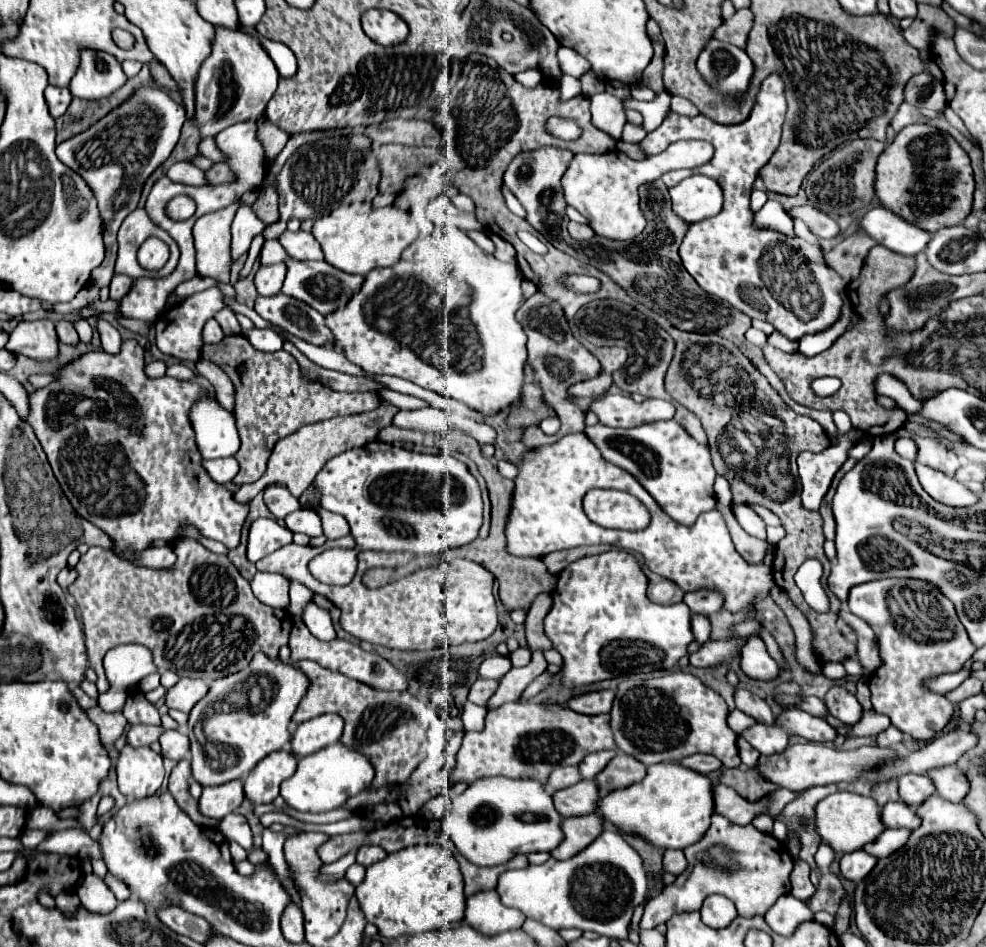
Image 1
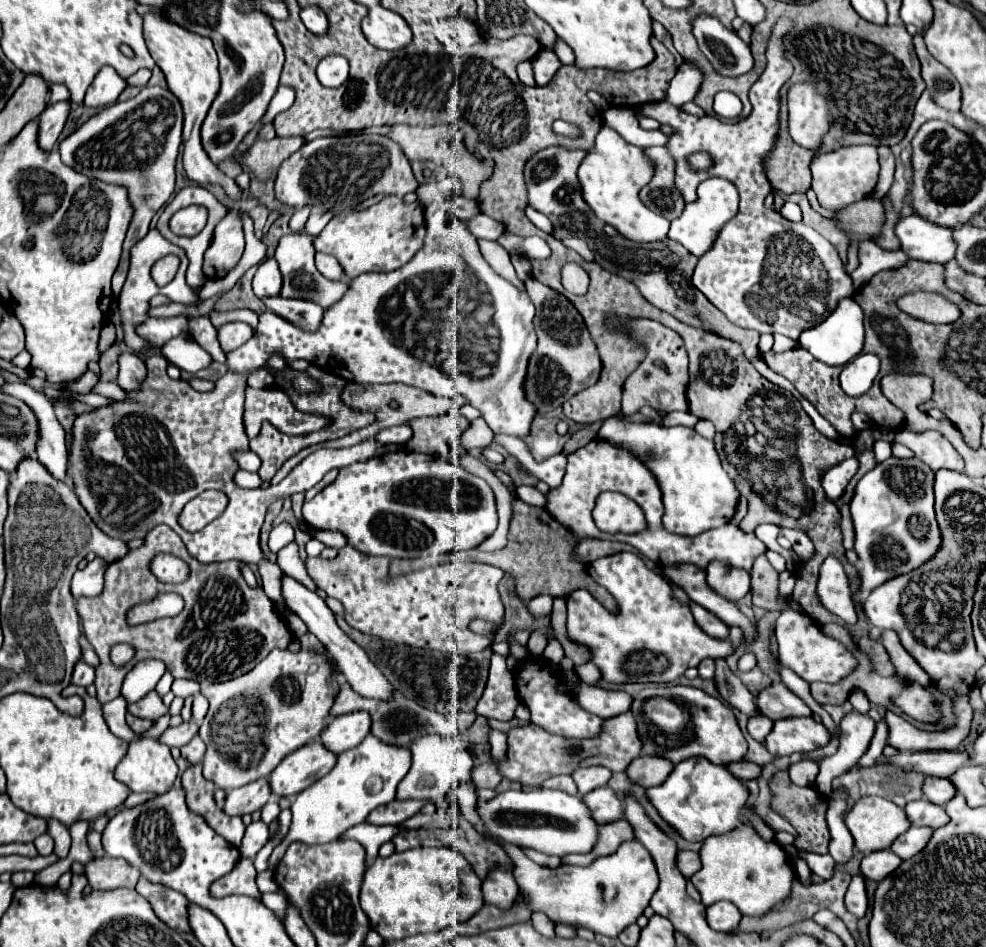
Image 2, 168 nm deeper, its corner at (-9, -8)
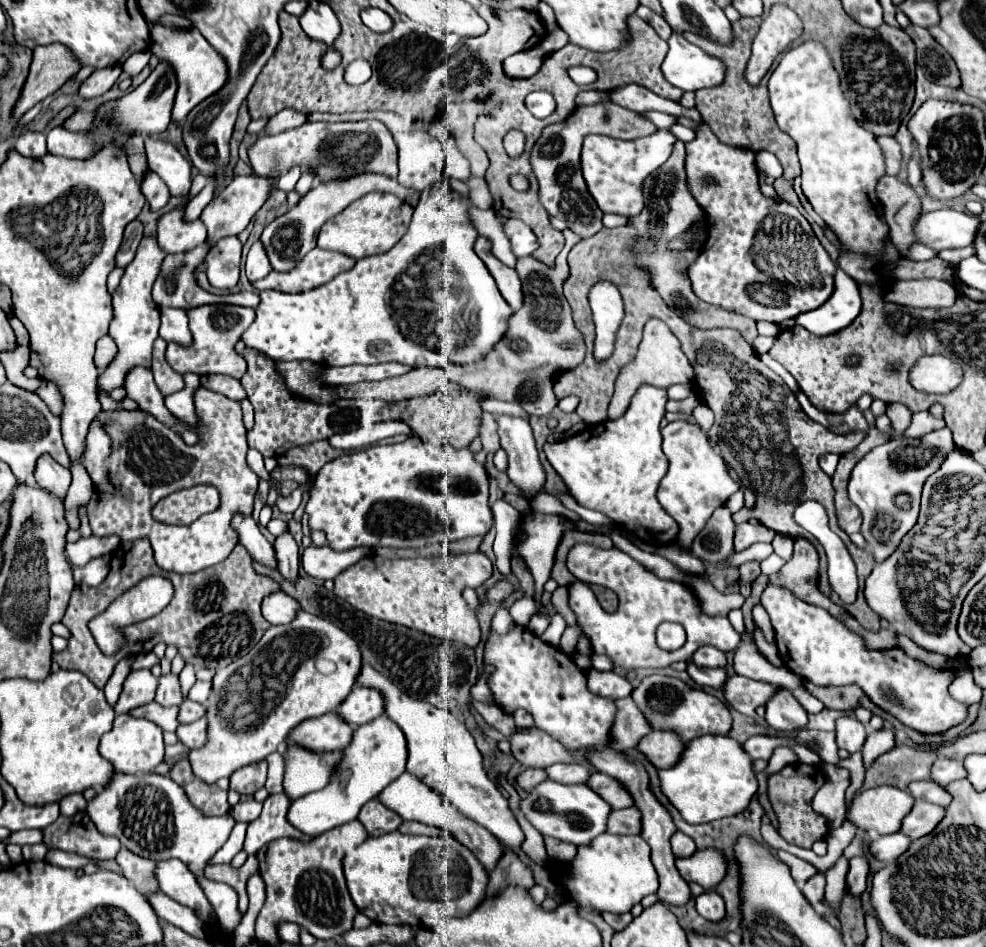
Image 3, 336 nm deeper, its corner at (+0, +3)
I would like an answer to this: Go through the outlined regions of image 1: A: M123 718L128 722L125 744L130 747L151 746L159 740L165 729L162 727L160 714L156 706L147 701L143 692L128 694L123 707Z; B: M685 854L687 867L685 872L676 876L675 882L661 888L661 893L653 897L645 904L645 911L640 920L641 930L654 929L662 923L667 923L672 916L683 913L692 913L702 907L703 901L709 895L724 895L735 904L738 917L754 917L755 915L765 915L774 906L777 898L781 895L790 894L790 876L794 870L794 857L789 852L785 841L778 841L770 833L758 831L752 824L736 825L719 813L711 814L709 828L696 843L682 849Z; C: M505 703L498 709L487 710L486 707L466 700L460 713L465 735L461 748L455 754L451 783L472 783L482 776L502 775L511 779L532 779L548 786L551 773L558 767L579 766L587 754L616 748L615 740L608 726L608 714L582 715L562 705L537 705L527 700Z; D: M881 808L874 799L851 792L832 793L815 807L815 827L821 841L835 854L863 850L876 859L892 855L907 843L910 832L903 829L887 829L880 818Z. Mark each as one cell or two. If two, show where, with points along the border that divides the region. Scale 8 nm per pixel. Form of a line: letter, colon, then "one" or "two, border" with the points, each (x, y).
A: two, border (129, 726), (142, 724), (161, 726)
B: one
C: two, border (488, 710), (484, 716), (482, 727), (478, 730), (467, 730), (465, 732)
D: two, border (886, 828), (873, 840), (862, 849)

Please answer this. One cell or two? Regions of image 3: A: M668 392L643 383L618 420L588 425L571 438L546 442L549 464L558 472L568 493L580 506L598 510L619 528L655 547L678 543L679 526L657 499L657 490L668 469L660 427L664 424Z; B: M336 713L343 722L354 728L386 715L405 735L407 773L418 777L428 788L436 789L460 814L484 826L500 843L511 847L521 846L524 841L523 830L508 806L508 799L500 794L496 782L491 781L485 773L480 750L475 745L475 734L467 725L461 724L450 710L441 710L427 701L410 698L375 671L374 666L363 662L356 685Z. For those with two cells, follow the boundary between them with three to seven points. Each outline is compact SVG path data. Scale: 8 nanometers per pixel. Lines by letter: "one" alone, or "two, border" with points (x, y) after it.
A: one
B: two, border (356, 685), (375, 688), (382, 695), (384, 714)

